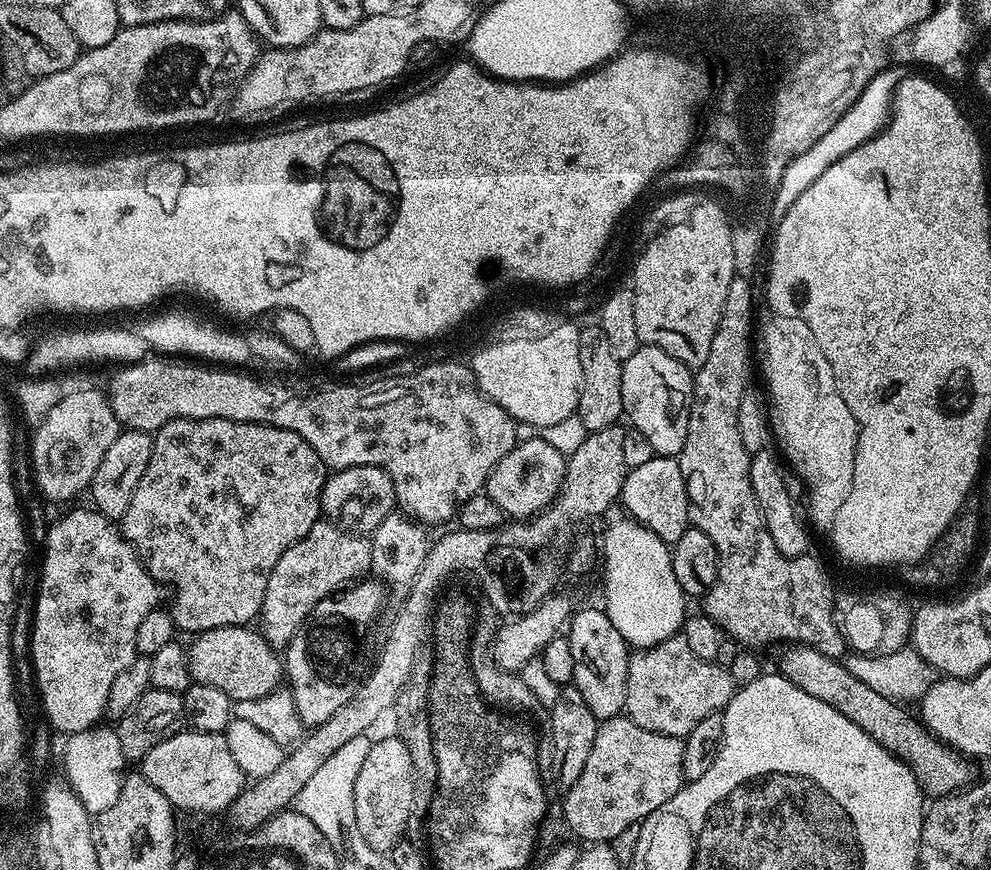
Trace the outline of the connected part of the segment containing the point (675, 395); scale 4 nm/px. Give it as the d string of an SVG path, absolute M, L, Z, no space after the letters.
M649 344L642 347L628 360L623 361L622 370L622 406L624 416L631 427L638 430L638 434L646 437L650 442L653 453L658 456L679 457L682 446L686 442L686 430L688 429L688 412L692 409L692 381L693 369L686 367L678 358L670 358L666 350L658 350Z

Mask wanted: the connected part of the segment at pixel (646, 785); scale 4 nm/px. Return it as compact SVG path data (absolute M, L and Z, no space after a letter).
M621 714L603 721L596 729L594 746L590 750L590 758L586 758L586 767L578 774L578 782L563 793L564 820L568 828L576 836L588 840L584 842L611 842L622 834L622 830L637 827L658 806L670 802L674 794L683 788L684 767L682 754L684 741L679 736L667 736L650 730L642 730L627 715Z

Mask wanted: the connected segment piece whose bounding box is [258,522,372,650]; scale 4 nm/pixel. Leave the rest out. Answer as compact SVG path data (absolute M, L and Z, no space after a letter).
M317 522L306 538L294 542L294 546L278 558L278 566L274 566L270 574L266 598L258 617L259 623L264 623L264 639L277 650L287 649L297 630L308 619L310 610L314 610L322 598L335 596L371 572L372 541L367 535L345 530L336 522Z

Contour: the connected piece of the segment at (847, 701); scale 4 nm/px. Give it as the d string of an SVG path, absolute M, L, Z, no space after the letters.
M788 644L784 650L780 656L779 675L785 676L791 684L810 694L810 698L818 698L818 702L834 706L834 710L850 718L854 726L866 730L866 734L874 737L885 750L912 769L914 778L929 797L950 796L973 783L969 757L961 756L939 736L933 736L919 719L916 721L897 701L878 694L878 690L866 686L862 678L850 674L847 663L837 657L822 654L808 644Z

